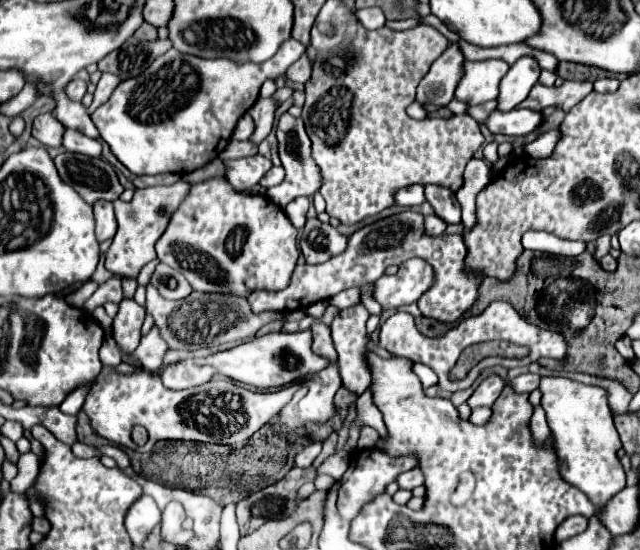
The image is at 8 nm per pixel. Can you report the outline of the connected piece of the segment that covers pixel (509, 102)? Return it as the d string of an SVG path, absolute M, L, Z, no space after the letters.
M520 57L500 83L498 109L510 111L518 103L522 103L528 97L534 83L538 83L538 77L540 77L538 61L534 57Z

